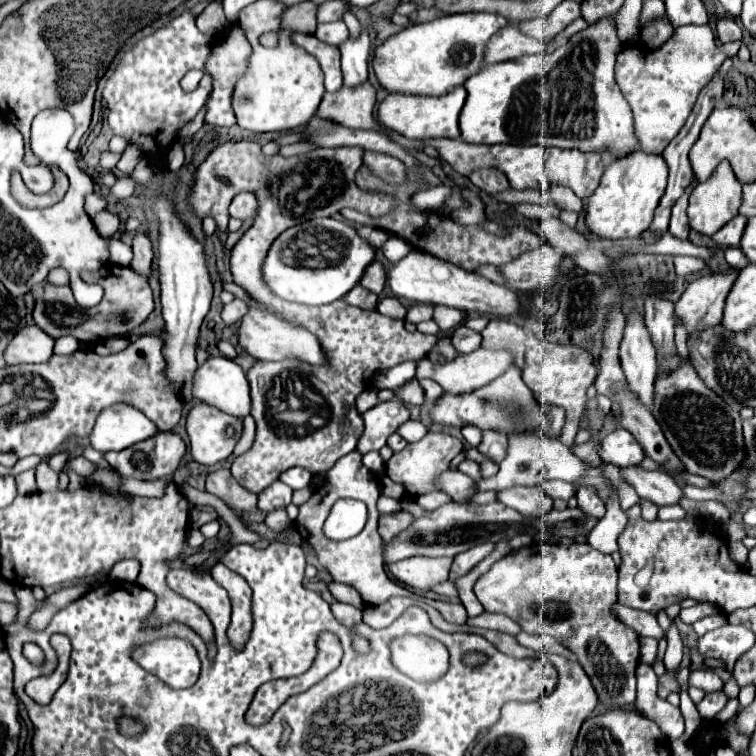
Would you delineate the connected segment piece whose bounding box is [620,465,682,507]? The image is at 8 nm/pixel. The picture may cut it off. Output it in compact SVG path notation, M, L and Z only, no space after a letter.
M638 465L620 469L622 479L636 489L636 493L644 499L650 499L658 507L678 503L682 497L680 485L666 471L644 471Z

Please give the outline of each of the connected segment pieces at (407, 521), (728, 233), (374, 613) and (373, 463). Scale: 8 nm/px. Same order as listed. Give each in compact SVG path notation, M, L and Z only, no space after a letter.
M400 511L396 515L382 515L378 533L386 543L390 543L398 533L406 531L412 523L414 523L414 517L408 511Z
M736 215L726 227L722 227L720 231L716 231L712 235L712 239L720 245L720 247L738 247L742 235L744 235L744 227L746 227L748 217L746 215Z
M390 599L386 605L364 609L364 623L374 629L390 627L410 605L416 605L416 599Z
M366 453L366 455L364 455L364 465L366 465L370 471L374 471L374 473L380 473L380 471L384 469L384 461L380 459L378 453Z

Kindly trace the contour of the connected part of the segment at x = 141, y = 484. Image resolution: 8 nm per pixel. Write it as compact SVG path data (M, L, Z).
M124 479L124 489L138 497L160 497L166 493L166 487L174 483L172 479L162 481L140 481L140 479Z

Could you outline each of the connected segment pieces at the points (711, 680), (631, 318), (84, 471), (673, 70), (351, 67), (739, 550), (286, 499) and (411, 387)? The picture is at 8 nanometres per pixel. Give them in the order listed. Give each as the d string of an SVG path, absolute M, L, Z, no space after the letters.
M698 669L690 675L690 685L702 689L704 693L716 693L722 689L722 679L712 669Z
M636 307L630 309L626 317L624 339L620 345L620 363L630 389L646 407L652 407L654 377L658 369L656 349L644 323L644 315Z
M76 457L76 459L68 459L66 467L82 477L88 477L88 471L92 471L92 463L88 463L88 459L84 457Z
M688 25L678 29L660 49L622 47L616 61L616 83L630 103L638 147L648 153L662 153L684 127L698 93L716 75L722 61L737 55L742 41L716 45L710 25Z
M360 29L358 37L346 39L340 47L342 53L342 73L344 85L360 85L368 79L368 59L370 59L370 37L366 29Z
M730 543L730 555L738 565L744 565L748 561L748 549L744 543Z
M276 481L272 483L272 487L266 487L258 495L258 509L264 513L270 513L274 509L286 509L290 501L292 501L292 489L282 481Z
M410 379L406 385L402 385L396 395L404 401L404 403L410 403L410 405L422 405L424 403L424 389L420 387L418 379Z

